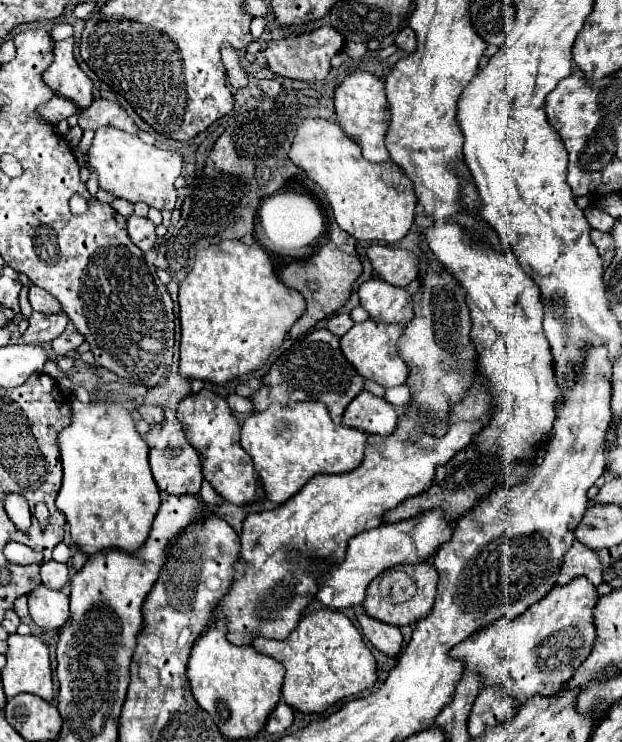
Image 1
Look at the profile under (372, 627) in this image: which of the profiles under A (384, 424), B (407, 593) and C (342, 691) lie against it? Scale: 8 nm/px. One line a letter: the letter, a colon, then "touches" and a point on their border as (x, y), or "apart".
A: apart
B: touches (378, 619)
C: touches (362, 634)

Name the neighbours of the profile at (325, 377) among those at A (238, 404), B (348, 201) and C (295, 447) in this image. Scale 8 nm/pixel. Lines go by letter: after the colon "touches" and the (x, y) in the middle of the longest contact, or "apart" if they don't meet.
A: touches (253, 402)
B: apart
C: touches (302, 401)

